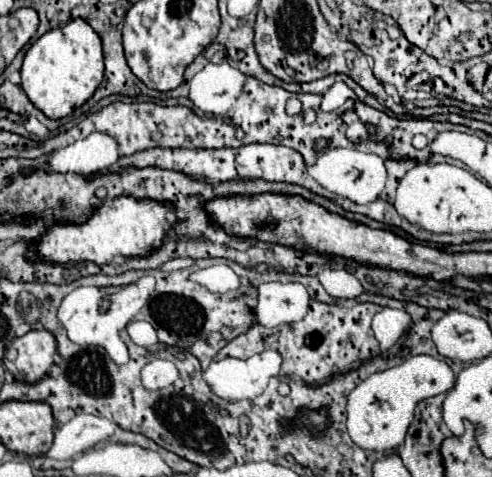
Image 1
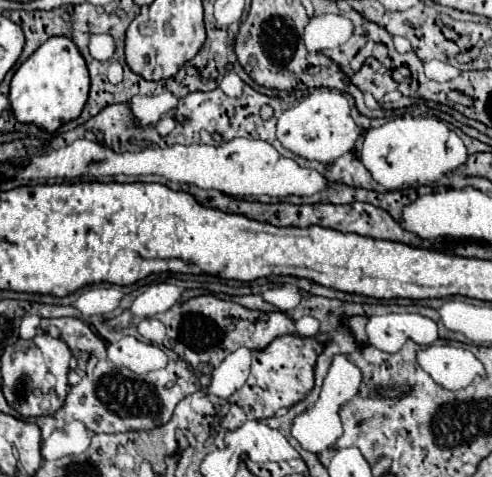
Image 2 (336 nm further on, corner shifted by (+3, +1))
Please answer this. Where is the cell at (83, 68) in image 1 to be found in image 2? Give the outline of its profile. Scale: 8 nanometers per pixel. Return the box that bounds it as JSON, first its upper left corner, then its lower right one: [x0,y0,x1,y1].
[9,37,89,133]

